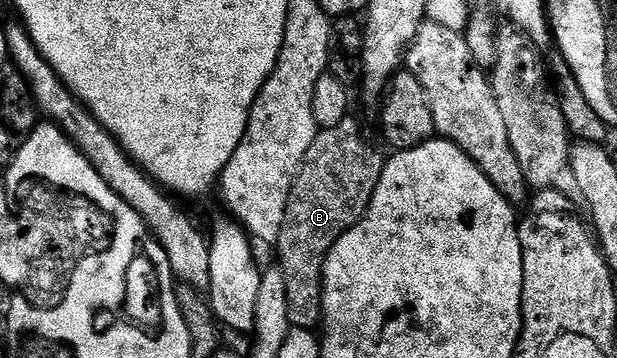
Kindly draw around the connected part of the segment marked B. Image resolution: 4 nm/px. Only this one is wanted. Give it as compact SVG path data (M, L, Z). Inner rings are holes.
M356 118L318 131L301 163L285 207L281 235L276 237L281 273L287 278L287 310L292 327L316 329L323 306L323 270L327 254L363 218L375 186L385 169L386 157L365 137Z

